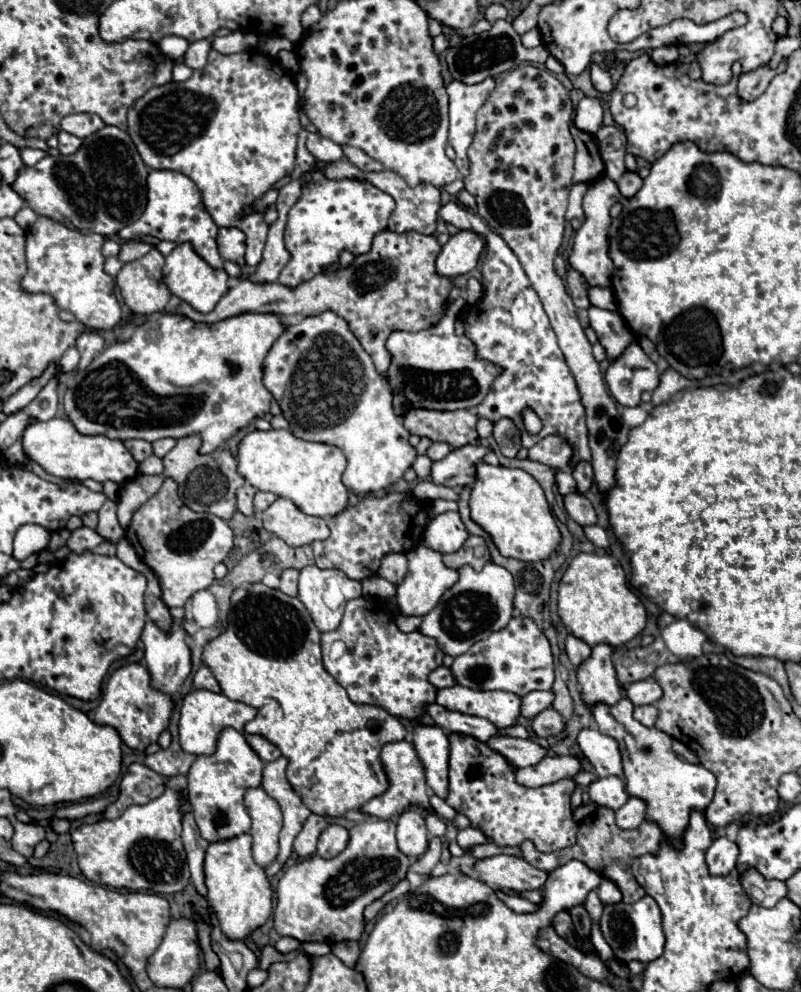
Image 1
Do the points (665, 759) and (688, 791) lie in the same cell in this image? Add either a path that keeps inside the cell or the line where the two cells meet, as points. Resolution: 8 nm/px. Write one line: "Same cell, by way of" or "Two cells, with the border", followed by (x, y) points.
Same cell, by way of (677, 771)

